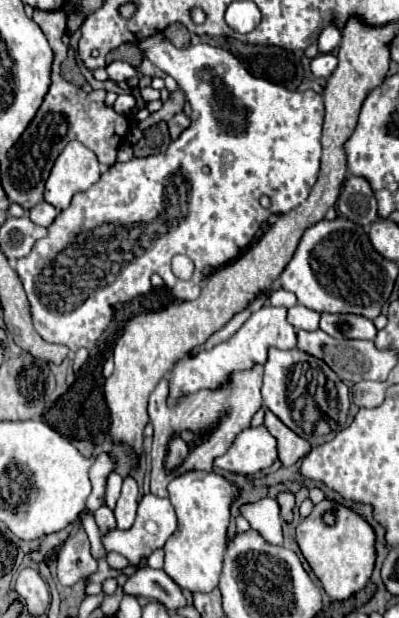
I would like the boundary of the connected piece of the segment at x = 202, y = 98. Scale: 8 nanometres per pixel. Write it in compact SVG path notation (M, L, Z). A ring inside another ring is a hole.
M161 34L157 36L151 36L147 40L143 40L139 44L139 48L147 54L147 58L159 66L163 72L167 72L177 84L179 88L185 92L187 96L187 102L191 104L191 126L185 128L181 132L181 136L177 140L173 140L169 144L169 150L165 154L159 154L159 156L147 156L147 158L133 158L129 162L117 162L109 168L103 170L101 174L101 180L97 184L93 184L89 190L85 192L79 192L73 196L71 200L71 206L67 210L63 210L61 214L57 214L57 218L53 220L53 224L47 228L47 236L43 240L39 240L33 250L29 252L29 256L25 258L19 258L17 260L17 274L23 282L23 288L27 292L27 300L31 304L31 312L33 312L33 322L39 330L39 334L47 340L47 342L55 342L55 344L63 344L67 346L71 352L77 352L79 348L93 348L97 338L103 334L103 330L109 326L111 318L113 318L113 312L111 312L111 306L113 304L119 304L119 302L127 302L139 294L145 294L151 290L151 282L149 282L149 276L153 272L157 272L165 284L169 286L169 290L173 290L175 298L179 300L195 300L201 292L201 274L207 266L225 266L227 262L231 262L233 258L237 258L247 246L251 244L257 230L261 228L261 224L269 218L269 214L281 214L281 212L289 212L293 208L297 208L301 202L307 200L309 196L309 190L313 188L315 180L317 180L317 172L319 172L319 158L321 158L321 126L323 126L323 98L313 92L313 90L307 90L307 92L295 92L295 90L289 90L281 84L275 84L275 82L269 82L265 78L257 78L253 76L247 68L245 68L245 62L237 56L233 56L229 50L225 48L219 48L219 46L207 46L207 44L195 44L195 46L187 46L187 48L175 48L167 38L163 38ZM261 196L269 196L271 200L271 208L263 208L259 204L259 198ZM175 254L185 254L193 260L195 264L195 274L191 280L183 282L179 280L173 272L171 272L171 258Z

